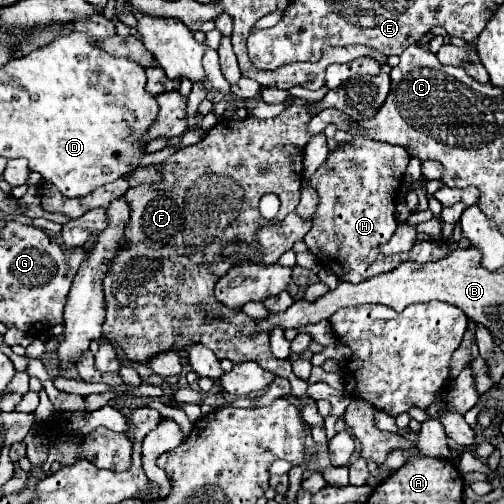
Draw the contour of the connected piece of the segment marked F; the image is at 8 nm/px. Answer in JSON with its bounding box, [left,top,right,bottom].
[104,99,324,425]

